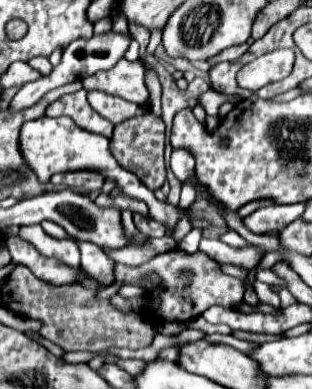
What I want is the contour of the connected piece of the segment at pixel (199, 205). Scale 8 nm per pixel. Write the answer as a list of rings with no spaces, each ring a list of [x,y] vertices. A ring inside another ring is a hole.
[[[40,117],[34,121],[26,121],[20,129],[20,155],[24,159],[24,163],[36,173],[40,183],[48,183],[50,177],[54,173],[66,173],[66,171],[96,171],[102,173],[106,179],[114,179],[116,181],[116,189],[128,197],[140,199],[150,207],[150,217],[168,225],[170,233],[176,231],[178,221],[186,215],[190,217],[206,217],[206,221],[210,225],[216,227],[226,227],[226,219],[222,219],[222,215],[218,215],[218,211],[214,211],[210,207],[210,203],[206,203],[206,199],[196,199],[188,209],[182,209],[180,205],[170,205],[166,201],[158,201],[156,195],[130,171],[126,171],[124,167],[120,167],[116,163],[116,159],[110,155],[108,149],[108,139],[104,135],[98,133],[90,133],[80,129],[69,117]]]

